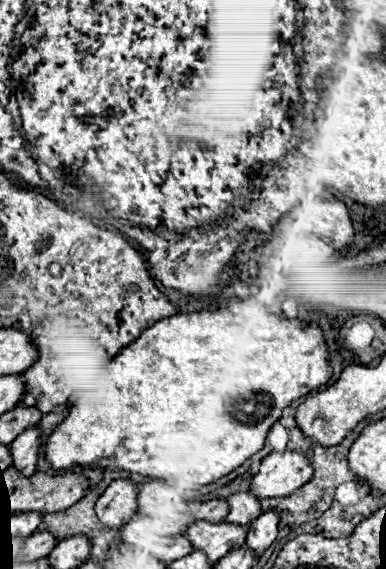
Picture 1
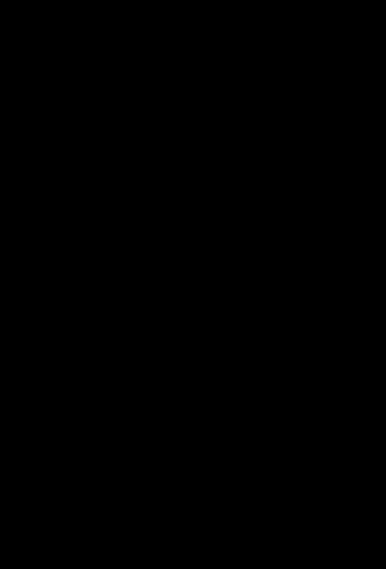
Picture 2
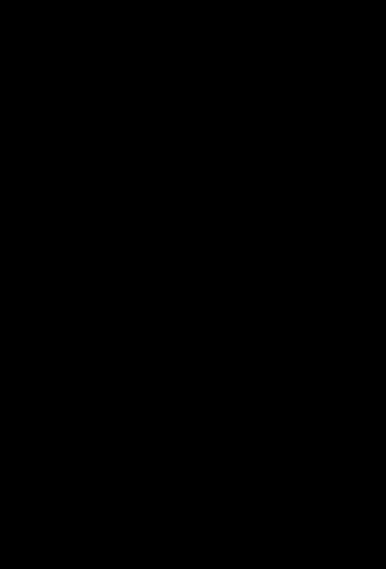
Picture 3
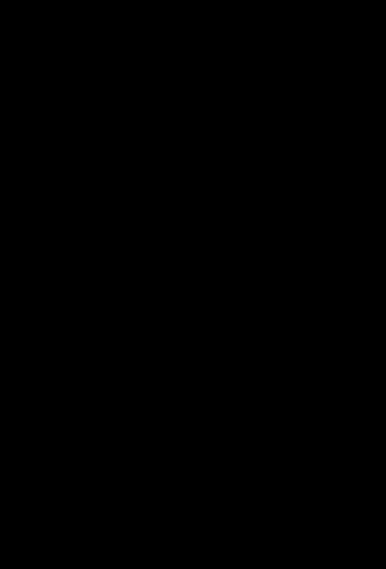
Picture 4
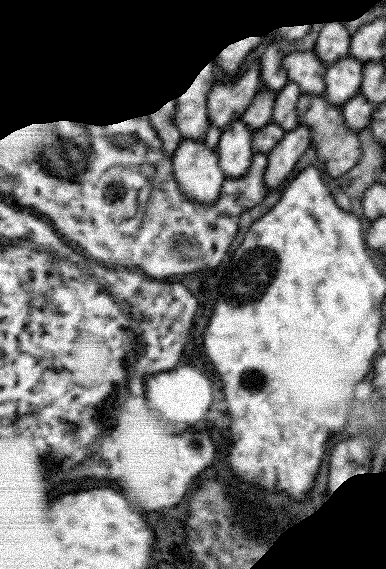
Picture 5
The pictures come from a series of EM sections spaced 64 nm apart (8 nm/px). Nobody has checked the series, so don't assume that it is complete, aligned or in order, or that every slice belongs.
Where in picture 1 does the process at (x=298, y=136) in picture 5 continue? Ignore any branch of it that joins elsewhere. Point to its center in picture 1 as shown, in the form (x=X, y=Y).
(x=26, y=449)

